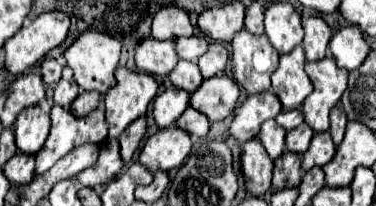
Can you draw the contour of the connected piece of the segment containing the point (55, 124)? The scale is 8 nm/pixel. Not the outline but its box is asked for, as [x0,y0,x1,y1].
[36,104,108,174]

